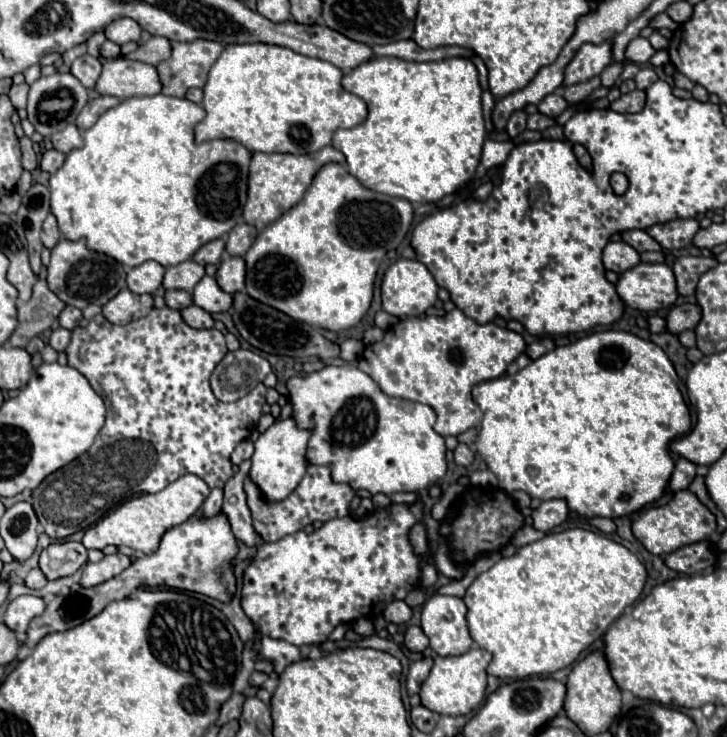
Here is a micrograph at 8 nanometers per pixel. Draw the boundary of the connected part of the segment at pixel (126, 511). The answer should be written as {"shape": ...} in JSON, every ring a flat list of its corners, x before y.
{"shape":[[185,474,157,494,143,494,143,496,137,496,137,498,121,504,115,512,111,512,109,516,99,520,95,526,91,526,85,532,83,546,103,550,105,546,113,544,113,546,129,546,143,554,153,554,159,546,161,536,169,528,179,526,185,520,189,520,189,516,193,516,193,512,201,508,201,504,209,496,209,492,211,492,209,486,199,476]]}

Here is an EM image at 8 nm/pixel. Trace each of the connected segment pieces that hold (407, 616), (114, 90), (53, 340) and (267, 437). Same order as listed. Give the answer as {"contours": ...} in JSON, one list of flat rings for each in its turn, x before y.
{"contours":[[[393,600,387,608,385,608,385,618,393,624,403,624,411,620,411,608,403,602,403,600]],[[119,56,103,64,103,72,95,88,99,94,111,94,123,100,131,96,159,94,161,80,155,66]],[[57,328,51,332,51,338,49,338,49,346,53,346,57,352,63,352,67,348,67,344,71,342,71,332,65,330,65,328]],[[285,418,285,420,273,422,255,442,255,454,251,458,253,466,249,476,261,488,267,502,277,502,289,496,305,476,305,470,309,466,307,462,309,436,311,436,311,430,299,428,295,418]]]}

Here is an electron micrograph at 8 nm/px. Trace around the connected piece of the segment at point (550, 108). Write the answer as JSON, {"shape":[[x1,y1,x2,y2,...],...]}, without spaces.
{"shape":[[549,94,541,104,539,104,539,112,543,116,549,116,549,118,557,118,569,104,565,102,565,98,561,94]]}

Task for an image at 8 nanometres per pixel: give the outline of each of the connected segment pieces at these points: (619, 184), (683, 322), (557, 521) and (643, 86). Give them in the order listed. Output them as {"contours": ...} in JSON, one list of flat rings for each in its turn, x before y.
{"contours":[[[614,173,611,176,610,184,617,195,624,194,629,185,627,177,623,173]],[[679,304,673,306,667,314,667,330,671,334,681,334,683,330,691,330,701,320,701,306,699,304]],[[563,500,541,502,541,506,537,510,533,510,533,514,531,514,533,528,543,530,543,532,551,532,567,520,567,512,569,510,565,508]],[[643,66,643,68,637,72,637,76,635,76,635,84,637,84,639,90,647,90,655,80,657,80,657,74,653,72,651,66]]]}

